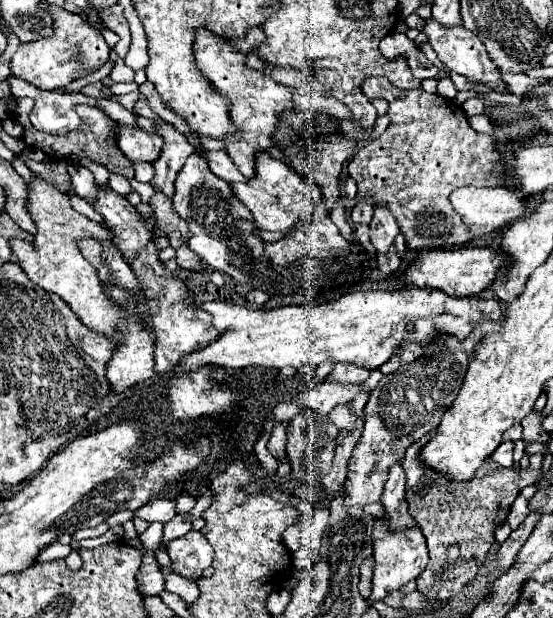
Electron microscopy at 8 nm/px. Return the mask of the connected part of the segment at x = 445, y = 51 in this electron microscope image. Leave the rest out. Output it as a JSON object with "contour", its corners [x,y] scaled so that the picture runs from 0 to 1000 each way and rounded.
{"contour":[[[783,29],[769,32],[765,52],[776,58],[776,71],[779,71],[783,81],[790,84],[790,94],[794,94],[812,113],[819,113],[819,117],[841,123],[844,129],[852,129],[852,133],[859,133],[859,136],[881,139],[881,142],[888,142],[888,146],[895,146],[895,149],[906,149],[906,152],[917,152],[917,149],[920,149],[917,136],[913,136],[910,126],[906,126],[906,117],[902,117],[899,107],[888,100],[888,94],[884,94],[877,74],[870,71],[870,65],[866,65],[859,55],[852,55],[852,52],[841,49],[837,42],[808,45],[808,42],[794,39],[794,36],[783,32]]]}

